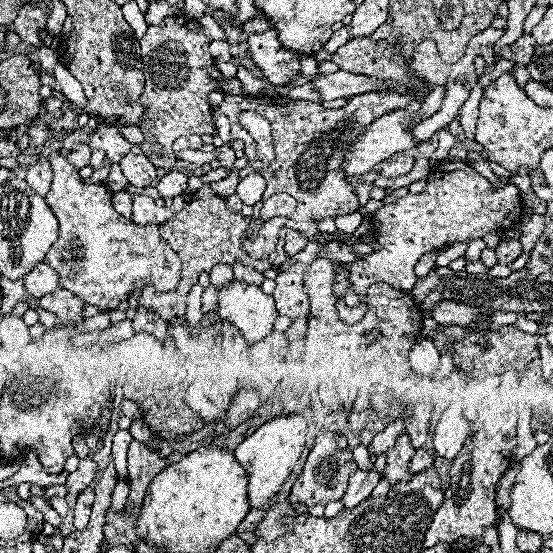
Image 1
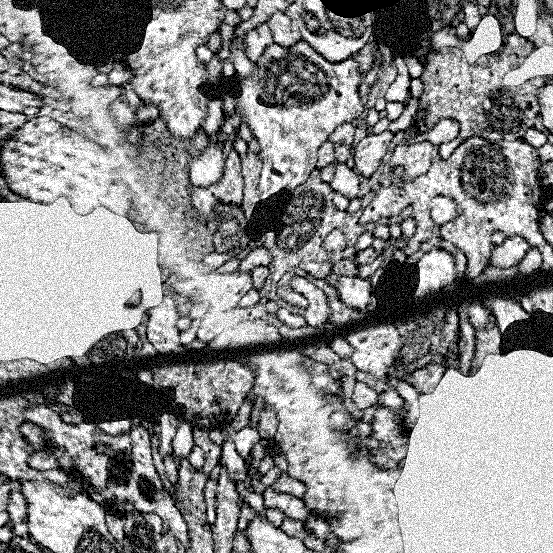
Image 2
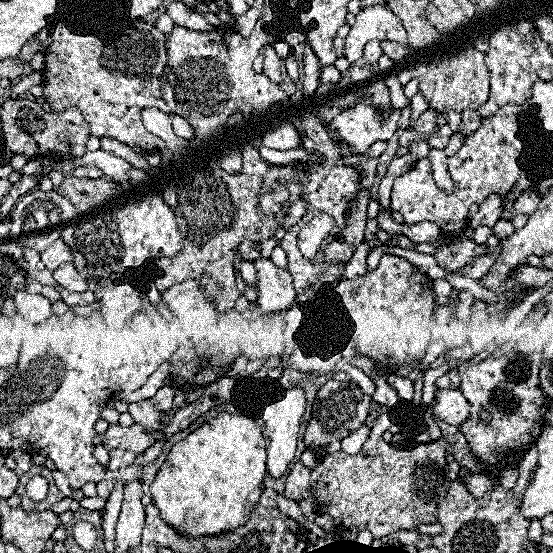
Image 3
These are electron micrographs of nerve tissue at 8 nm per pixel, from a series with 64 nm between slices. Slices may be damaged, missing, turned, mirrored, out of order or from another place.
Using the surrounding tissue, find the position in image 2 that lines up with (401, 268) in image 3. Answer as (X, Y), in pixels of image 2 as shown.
(237, 392)

